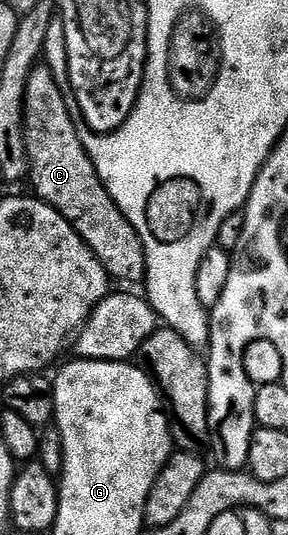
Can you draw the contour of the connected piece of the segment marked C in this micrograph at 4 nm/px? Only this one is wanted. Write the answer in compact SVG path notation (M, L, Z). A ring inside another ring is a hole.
M38 64L29 74L23 106L24 128L33 129L33 134L27 137L27 181L33 184L32 192L40 200L55 207L55 211L70 221L75 232L85 241L85 246L101 260L110 278L137 281L147 273L141 240L132 223L124 217L101 184L82 145L82 134L77 134L73 126L69 107L71 109L70 102L65 102L52 71Z

